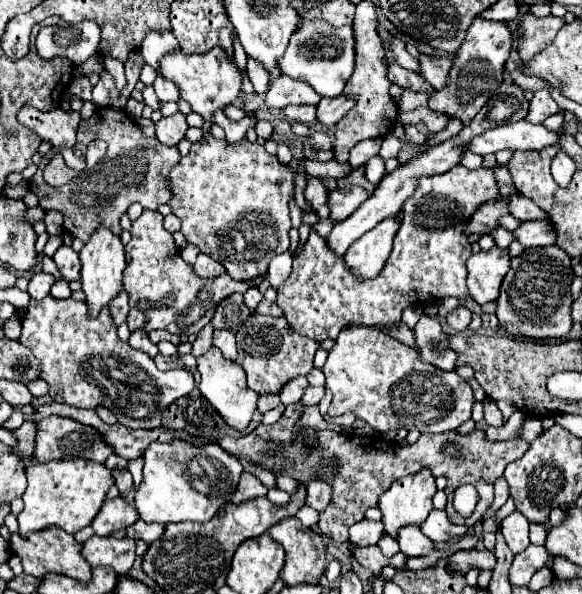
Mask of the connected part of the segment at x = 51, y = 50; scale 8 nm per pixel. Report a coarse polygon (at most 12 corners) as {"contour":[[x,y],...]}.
{"contour":[[93,21],[41,27],[41,59],[75,65],[97,55],[101,31]]}

